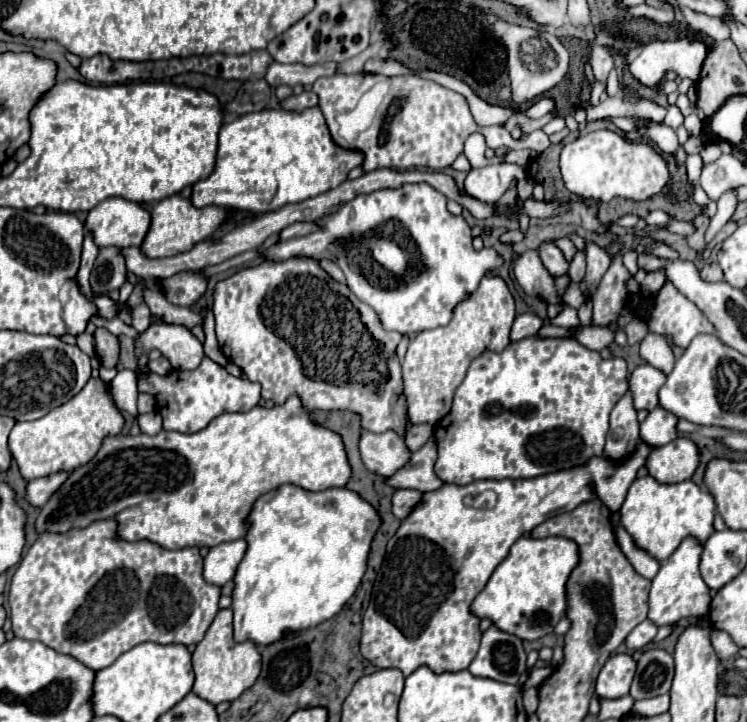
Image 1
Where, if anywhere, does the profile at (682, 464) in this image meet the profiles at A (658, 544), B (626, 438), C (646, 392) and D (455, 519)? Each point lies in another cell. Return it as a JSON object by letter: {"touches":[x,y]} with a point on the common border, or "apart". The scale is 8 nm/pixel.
{"A":{"touches":[666,483]},"B":"apart","C":"apart","D":{"touches":[648,457]}}

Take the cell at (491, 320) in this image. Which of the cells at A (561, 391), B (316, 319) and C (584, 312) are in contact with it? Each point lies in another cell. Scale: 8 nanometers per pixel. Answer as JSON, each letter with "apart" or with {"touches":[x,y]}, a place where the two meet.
{"A":{"touches":[465,376]},"B":{"touches":[403,390]},"C":"apart"}

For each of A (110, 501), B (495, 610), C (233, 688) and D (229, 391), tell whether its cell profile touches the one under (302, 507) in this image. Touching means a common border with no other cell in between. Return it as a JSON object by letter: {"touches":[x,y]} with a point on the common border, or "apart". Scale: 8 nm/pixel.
{"A":{"touches":[278,487]},"B":"apart","C":{"touches":[233,632]},"D":"apart"}

